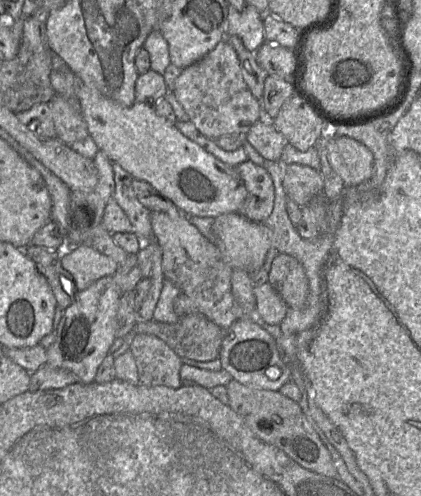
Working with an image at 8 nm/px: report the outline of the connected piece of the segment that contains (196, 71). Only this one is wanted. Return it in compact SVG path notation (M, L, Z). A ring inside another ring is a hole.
M227 39L201 60L184 68L172 92L199 132L212 140L228 134L245 135L260 118L262 105L245 83L240 60Z

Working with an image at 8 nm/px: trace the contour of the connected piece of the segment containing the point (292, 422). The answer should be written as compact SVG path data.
M234 379L227 385L227 392L230 408L243 418L258 439L284 452L298 466L338 479L331 453L316 433L317 425L303 413L297 402L279 391L249 388Z

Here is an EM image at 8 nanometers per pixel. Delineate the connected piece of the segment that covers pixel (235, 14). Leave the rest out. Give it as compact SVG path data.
M252 5L242 11L228 6L226 36L238 36L251 52L257 51L266 42L262 14Z

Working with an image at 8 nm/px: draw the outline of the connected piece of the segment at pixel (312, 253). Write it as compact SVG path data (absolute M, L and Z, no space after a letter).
M244 139L243 147L247 153L248 160L264 168L271 176L275 188L274 207L270 216L263 222L272 231L272 241L267 252L266 259L257 272L251 273L252 280L256 285L263 285L269 283L269 272L272 267L274 259L281 254L287 254L296 258L305 270L309 282L309 294L307 297L307 304L310 307L319 307L319 320L322 312L322 293L321 293L321 275L323 264L327 259L327 254L330 251L333 243L333 234L324 234L321 232L314 239L302 238L296 227L292 224L286 209L287 195L283 187L283 177L285 172L285 164L281 161L271 161L264 158L258 151Z

